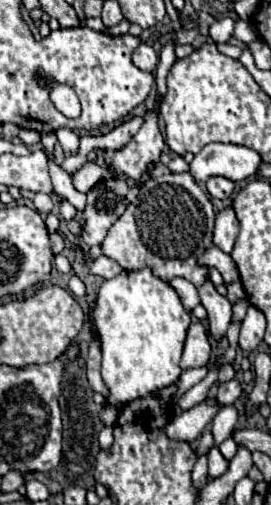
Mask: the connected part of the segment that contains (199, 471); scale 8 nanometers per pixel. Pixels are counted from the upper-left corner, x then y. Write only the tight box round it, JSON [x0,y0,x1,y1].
[191,455,209,486]

